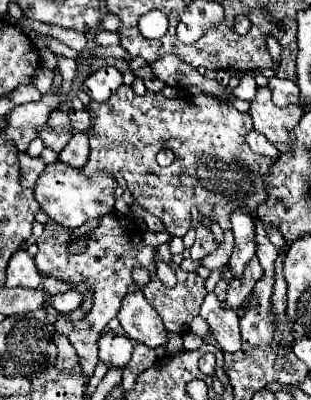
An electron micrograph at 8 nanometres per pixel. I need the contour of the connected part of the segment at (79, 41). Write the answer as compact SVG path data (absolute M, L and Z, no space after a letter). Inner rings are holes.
M30 21L26 23L32 31L38 31L42 35L50 35L58 39L68 47L82 52L87 45L87 38L83 33L76 30L64 29L62 27L56 27L56 25L44 25L42 21Z

